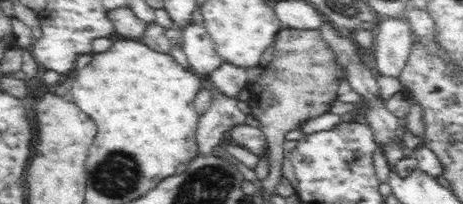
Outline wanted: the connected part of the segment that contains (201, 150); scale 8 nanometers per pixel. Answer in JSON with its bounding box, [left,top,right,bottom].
[197,84,244,156]

